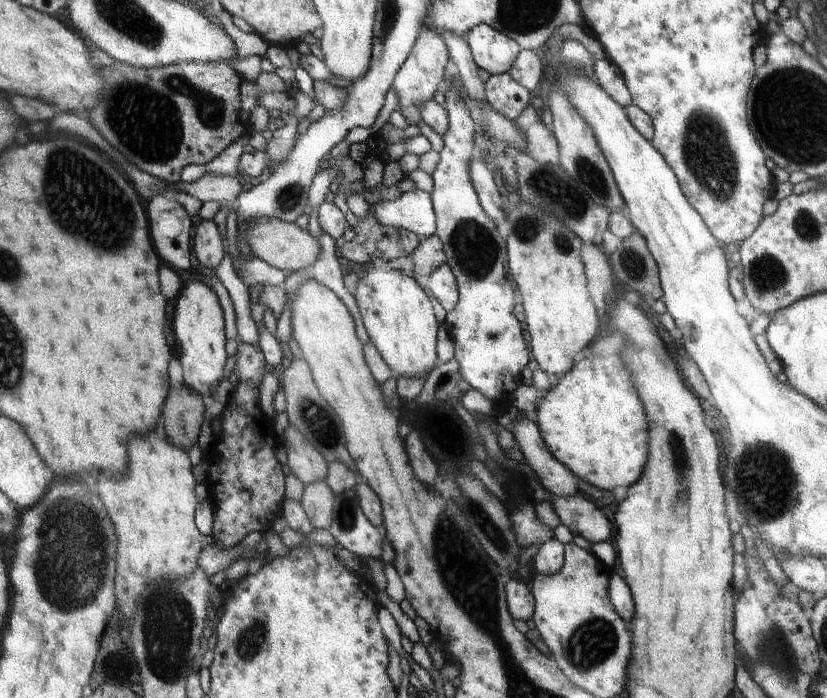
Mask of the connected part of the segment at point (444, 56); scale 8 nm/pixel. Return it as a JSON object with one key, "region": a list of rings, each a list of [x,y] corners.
{"region":[[[424,25],[418,34],[418,38],[412,47],[410,56],[406,58],[404,64],[398,70],[393,86],[398,94],[398,107],[402,110],[404,118],[408,124],[416,124],[422,116],[418,112],[418,106],[422,102],[428,102],[434,98],[434,93],[440,88],[446,74],[446,69],[450,68],[450,60],[446,45],[440,34],[432,26]]]}

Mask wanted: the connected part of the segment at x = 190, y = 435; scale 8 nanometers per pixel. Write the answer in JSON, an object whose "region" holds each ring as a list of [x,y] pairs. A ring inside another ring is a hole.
{"region":[[[185,382],[182,388],[174,388],[164,412],[166,432],[172,444],[188,452],[198,446],[200,432],[206,422],[208,403],[209,399],[198,394],[192,386],[186,386]]]}

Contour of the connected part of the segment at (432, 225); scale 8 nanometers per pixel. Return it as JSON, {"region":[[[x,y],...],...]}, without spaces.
{"region":[[[421,189],[404,193],[394,201],[380,200],[371,212],[382,226],[409,230],[422,240],[436,234],[437,216],[432,197]]]}

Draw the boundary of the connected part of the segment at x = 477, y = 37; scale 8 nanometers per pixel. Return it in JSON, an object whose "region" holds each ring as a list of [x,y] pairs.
{"region":[[[477,24],[468,33],[466,44],[478,68],[486,70],[490,75],[508,73],[521,52],[520,46],[512,37],[500,34],[487,24]]]}

